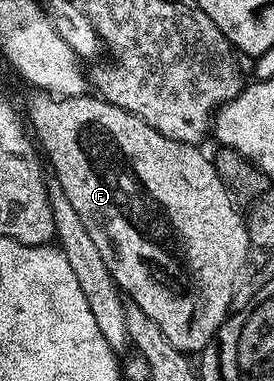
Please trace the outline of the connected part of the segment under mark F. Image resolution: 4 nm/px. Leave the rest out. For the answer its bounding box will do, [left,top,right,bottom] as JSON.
[27,91,251,355]

